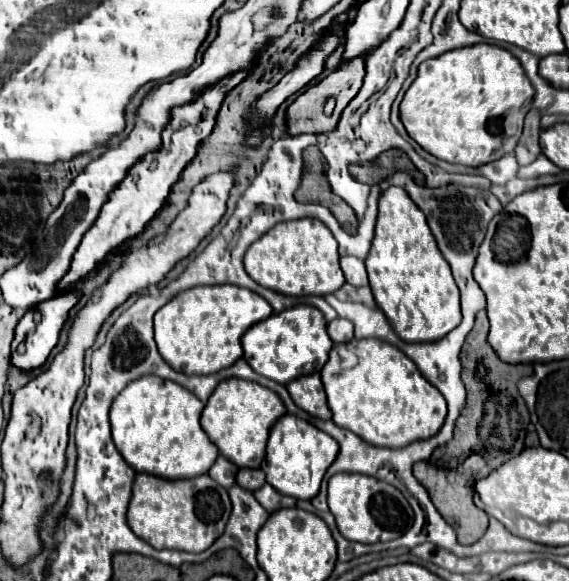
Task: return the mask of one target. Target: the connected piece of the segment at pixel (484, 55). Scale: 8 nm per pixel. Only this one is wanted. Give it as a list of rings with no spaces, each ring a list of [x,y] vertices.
[[[475,44],[475,46],[467,46],[467,48],[457,48],[457,50],[445,52],[445,54],[441,54],[441,58],[433,58],[429,62],[423,62],[419,66],[419,76],[415,78],[415,82],[411,84],[411,88],[405,92],[405,98],[403,98],[401,108],[399,108],[399,118],[401,118],[407,134],[423,150],[427,150],[429,154],[433,154],[433,156],[437,156],[437,158],[441,158],[445,162],[455,162],[455,164],[465,164],[465,166],[481,166],[481,164],[499,160],[505,154],[511,154],[515,150],[517,140],[519,140],[521,130],[523,130],[523,118],[525,118],[525,114],[531,108],[531,100],[533,100],[533,86],[531,86],[529,78],[525,76],[525,72],[521,70],[521,64],[517,62],[517,58],[511,52],[507,52],[505,48],[499,48],[499,46],[493,46],[493,44]]]

